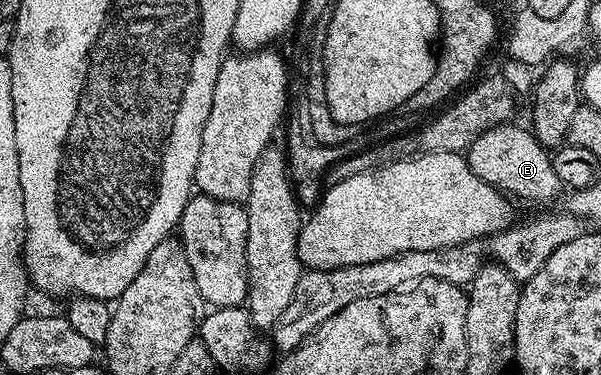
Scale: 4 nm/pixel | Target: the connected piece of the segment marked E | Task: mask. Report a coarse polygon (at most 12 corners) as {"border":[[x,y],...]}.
{"border":[[491,126],[470,171],[517,202],[562,193],[552,153],[531,128]]}

